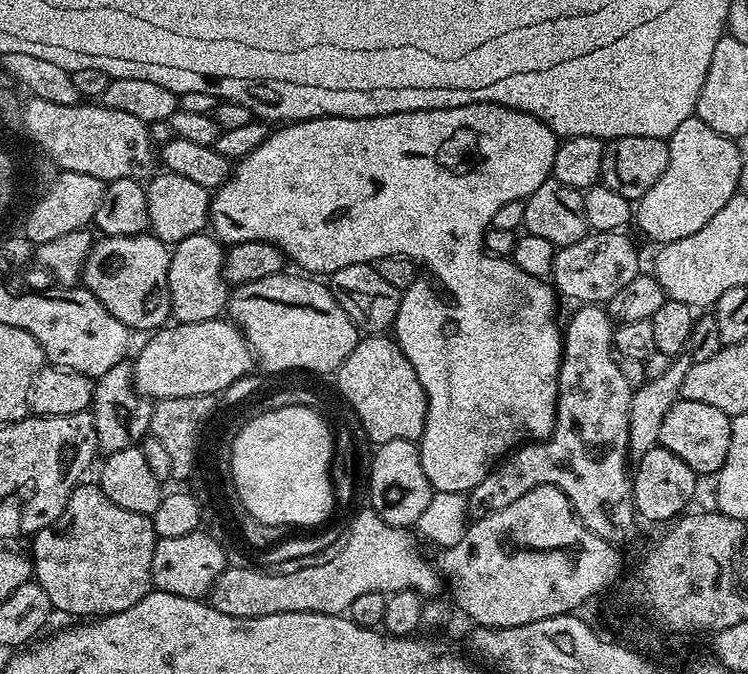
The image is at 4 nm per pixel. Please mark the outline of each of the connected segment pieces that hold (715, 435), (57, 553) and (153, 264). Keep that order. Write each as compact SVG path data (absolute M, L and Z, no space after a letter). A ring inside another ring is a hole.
M679 399L674 406L670 406L670 410L666 410L666 418L662 418L662 426L658 429L659 447L670 450L670 454L678 454L678 458L682 458L682 462L686 462L686 466L690 466L690 470L694 470L697 477L711 477L719 472L726 462L726 450L730 450L731 421L731 416L727 416L717 407L710 406L709 403Z
M88 483L77 484L66 502L66 510L62 510L62 514L58 514L50 526L38 530L31 537L30 559L36 583L42 586L42 590L46 590L57 613L76 616L72 618L99 618L130 610L130 606L147 596L153 587L152 563L158 537L151 516L134 514L134 510L122 510L122 506L114 506L114 502L106 498L99 483Z
M151 234L138 236L105 236L99 239L89 248L84 258L82 269L82 284L87 288L106 310L118 322L122 322L129 330L136 328L143 334L151 334L167 325L172 314L172 302L168 295L168 267L172 261L169 245L162 243L159 238Z

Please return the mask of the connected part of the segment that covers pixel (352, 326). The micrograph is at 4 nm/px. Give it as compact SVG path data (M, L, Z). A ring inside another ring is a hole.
M281 274L270 278L258 278L258 282L246 282L231 289L226 309L227 319L231 320L244 334L248 347L252 349L255 363L268 372L288 372L291 368L305 368L308 372L335 373L340 364L354 350L358 339L356 324L338 306L331 287L319 284L319 279L304 274L288 276Z

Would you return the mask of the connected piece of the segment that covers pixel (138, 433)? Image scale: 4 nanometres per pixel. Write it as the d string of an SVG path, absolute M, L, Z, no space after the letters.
M121 362L110 366L106 374L95 381L92 390L91 414L96 423L96 443L101 453L117 452L137 447L152 427L153 401L140 395L132 384L131 363Z

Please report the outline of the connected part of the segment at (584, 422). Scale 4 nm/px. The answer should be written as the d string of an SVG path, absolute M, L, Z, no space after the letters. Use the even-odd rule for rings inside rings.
M580 306L577 312L569 318L568 324L563 325L562 335L564 338L564 352L560 359L560 381L558 382L558 402L556 403L556 425L554 430L549 434L547 440L538 440L535 442L525 443L523 446L517 447L507 458L501 459L493 468L490 474L486 474L486 478L482 478L482 482L478 482L478 486L474 486L470 493L470 504L473 509L482 508L485 513L498 511L500 508L509 506L512 500L521 498L522 495L530 491L531 488L549 484L557 487L558 490L565 492L566 498L570 500L573 510L576 511L581 522L594 534L602 537L603 540L621 542L620 540L628 540L636 532L635 520L638 520L638 513L632 503L632 481L630 479L630 453L628 451L628 439L630 438L630 406L632 402L632 393L634 385L626 378L626 374L622 374L620 369L620 360L617 353L612 347L612 333L614 331L614 322L608 317L607 311L600 306Z

